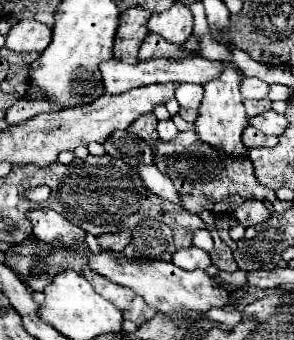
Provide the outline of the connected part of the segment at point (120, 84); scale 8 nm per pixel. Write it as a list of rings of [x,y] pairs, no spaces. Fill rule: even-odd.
[[[185,56],[181,60],[147,60],[147,62],[139,62],[139,64],[127,64],[127,62],[119,62],[119,60],[111,58],[111,60],[103,62],[103,66],[101,66],[105,90],[111,94],[127,92],[131,88],[139,88],[139,86],[147,86],[147,84],[155,84],[155,82],[205,84],[205,82],[219,78],[221,72],[223,72],[223,62],[213,62],[203,56]]]

